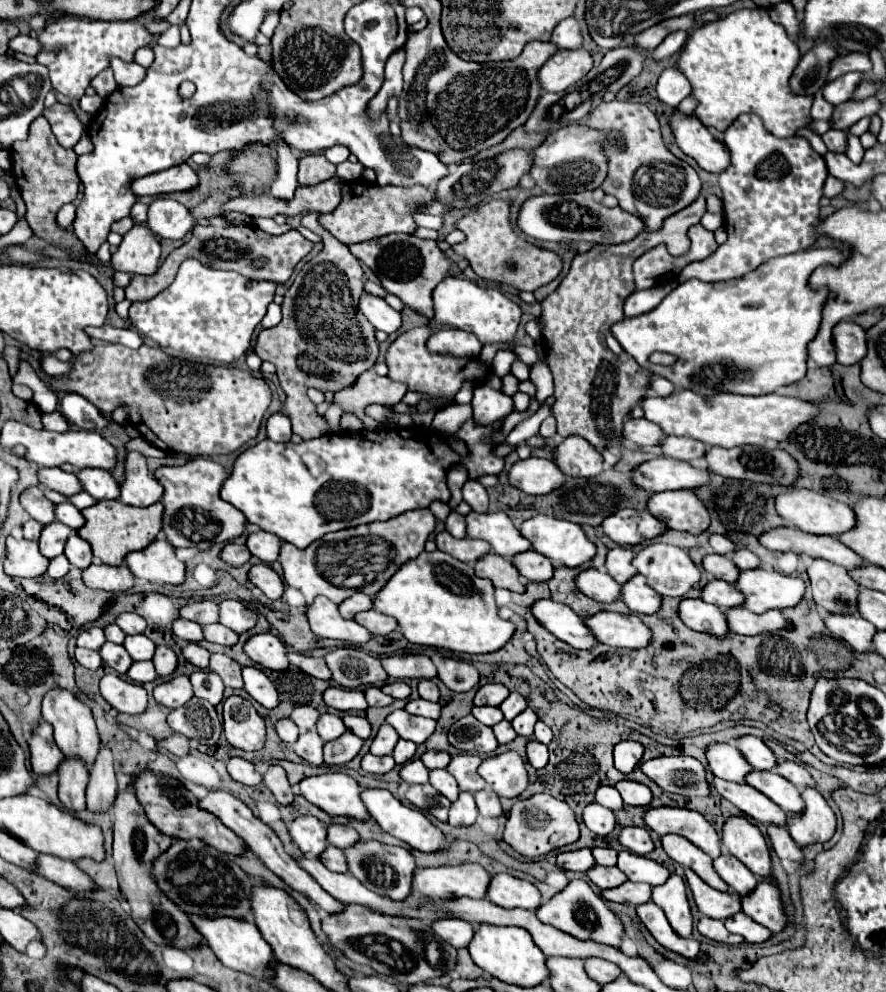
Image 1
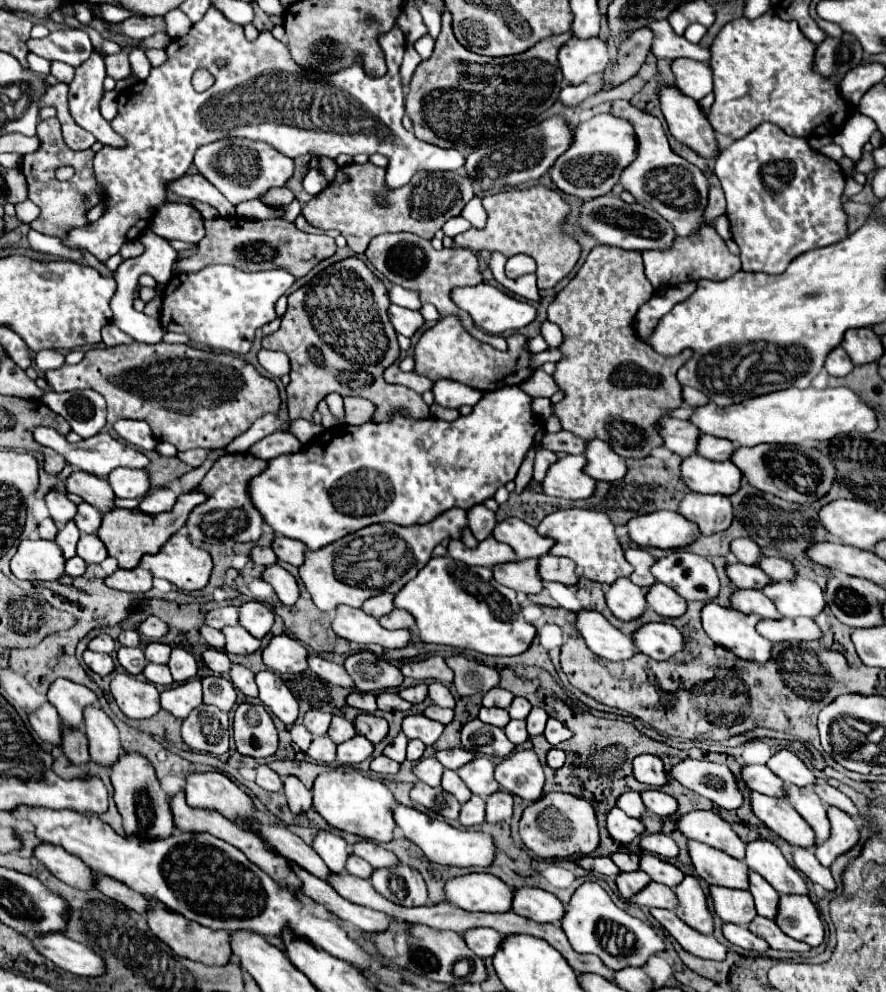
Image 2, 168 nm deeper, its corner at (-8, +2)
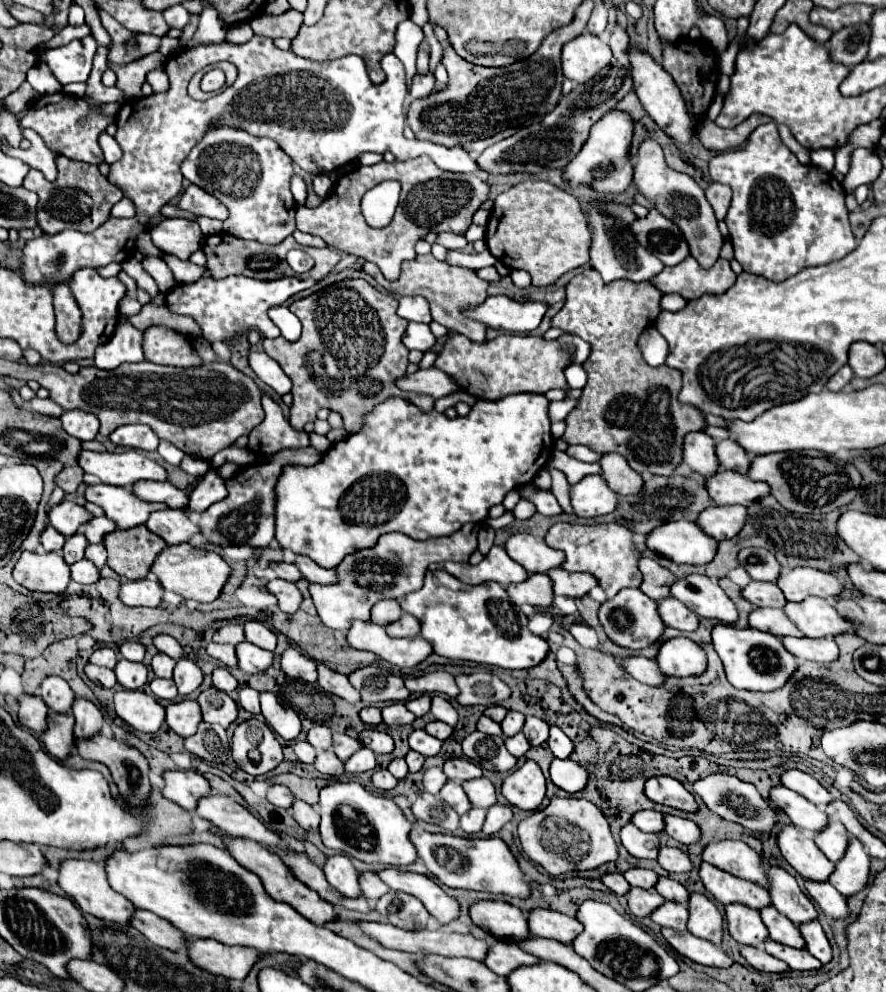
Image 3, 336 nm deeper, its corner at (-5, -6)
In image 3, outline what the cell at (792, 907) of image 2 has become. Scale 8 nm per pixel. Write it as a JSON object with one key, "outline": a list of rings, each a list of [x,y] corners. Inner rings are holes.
{"outline":[[[812,920],[808,924],[802,924],[800,932],[802,932],[804,940],[806,940],[806,950],[814,958],[818,958],[822,964],[828,964],[832,960],[832,946],[830,946],[820,922]]]}

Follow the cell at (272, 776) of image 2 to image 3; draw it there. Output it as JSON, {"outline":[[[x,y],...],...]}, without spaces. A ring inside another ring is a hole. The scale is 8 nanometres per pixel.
{"outline":[[[270,786],[268,788],[268,800],[274,804],[274,806],[282,806],[282,808],[290,808],[292,806],[292,800],[294,800],[294,794],[290,792],[288,786]]]}

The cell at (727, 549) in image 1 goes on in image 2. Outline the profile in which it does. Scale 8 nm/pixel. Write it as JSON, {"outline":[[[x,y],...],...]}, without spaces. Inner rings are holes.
{"outline":[[[737,538],[731,542],[731,552],[737,556],[743,564],[757,564],[757,558],[761,556],[759,546],[749,538]]]}

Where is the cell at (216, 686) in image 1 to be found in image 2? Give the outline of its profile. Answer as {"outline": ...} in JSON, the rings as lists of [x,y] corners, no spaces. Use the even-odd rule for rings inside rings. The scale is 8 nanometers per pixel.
{"outline":[[[207,676],[203,682],[203,702],[213,704],[223,712],[229,712],[235,704],[235,688],[223,676]]]}

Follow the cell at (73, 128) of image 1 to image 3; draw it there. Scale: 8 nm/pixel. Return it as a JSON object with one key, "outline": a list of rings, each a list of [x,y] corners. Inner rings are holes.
{"outline":[[[56,92],[56,94],[42,96],[40,100],[36,100],[34,106],[28,108],[28,114],[22,118],[20,124],[22,128],[36,130],[44,138],[44,142],[50,148],[58,150],[60,154],[72,160],[100,166],[104,156],[98,146],[98,138],[100,138],[100,132],[106,132],[106,128],[114,122],[114,118],[112,116],[88,116],[88,124],[80,126],[80,116],[84,116],[84,112],[88,112],[88,104],[82,98],[76,98],[64,92]]]}

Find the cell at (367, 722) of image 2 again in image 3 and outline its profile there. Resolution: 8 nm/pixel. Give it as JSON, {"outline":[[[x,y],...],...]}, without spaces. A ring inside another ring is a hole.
{"outline":[[[368,728],[360,734],[360,742],[364,746],[368,746],[374,754],[388,754],[394,750],[394,740],[386,732],[372,730],[372,728]]]}

